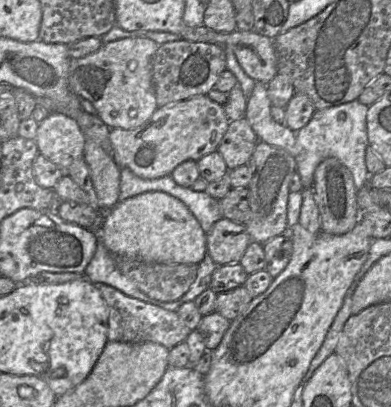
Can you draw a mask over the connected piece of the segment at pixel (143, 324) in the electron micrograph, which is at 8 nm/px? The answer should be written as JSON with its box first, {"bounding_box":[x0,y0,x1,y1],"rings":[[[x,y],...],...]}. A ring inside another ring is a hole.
{"bounding_box":[95,284,191,349],"rings":[[[95,284],[108,307],[107,338],[111,342],[143,343],[154,342],[172,349],[185,342],[191,330],[184,324],[177,311],[170,311],[129,297],[109,285]]]}

